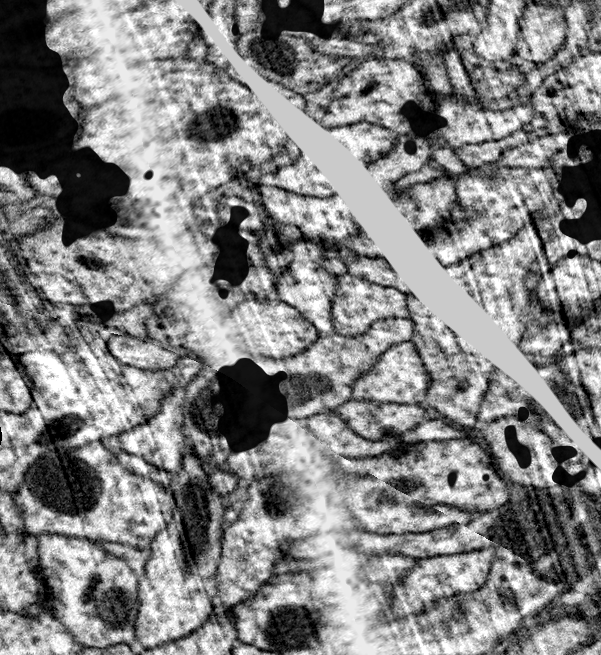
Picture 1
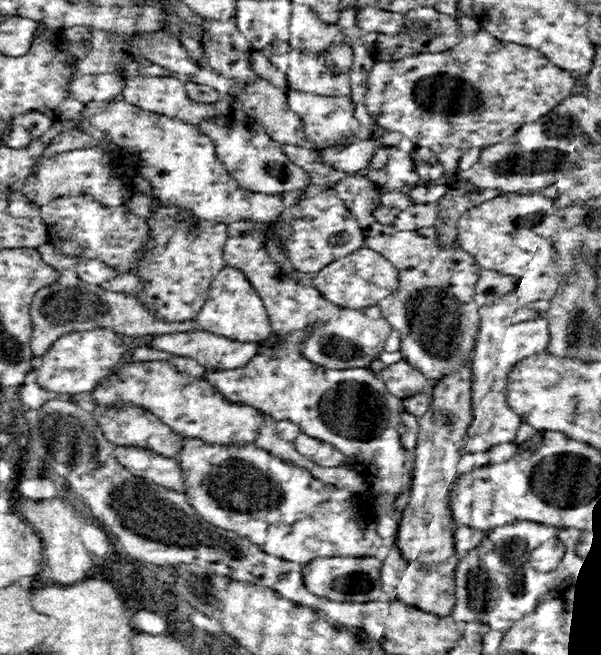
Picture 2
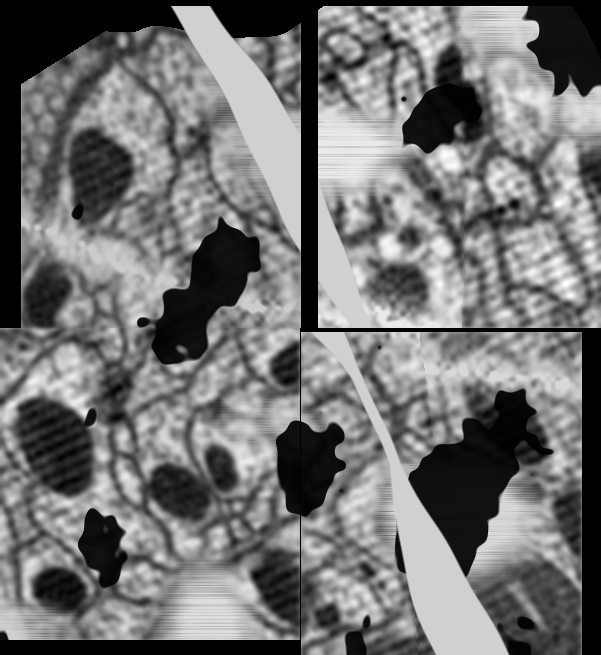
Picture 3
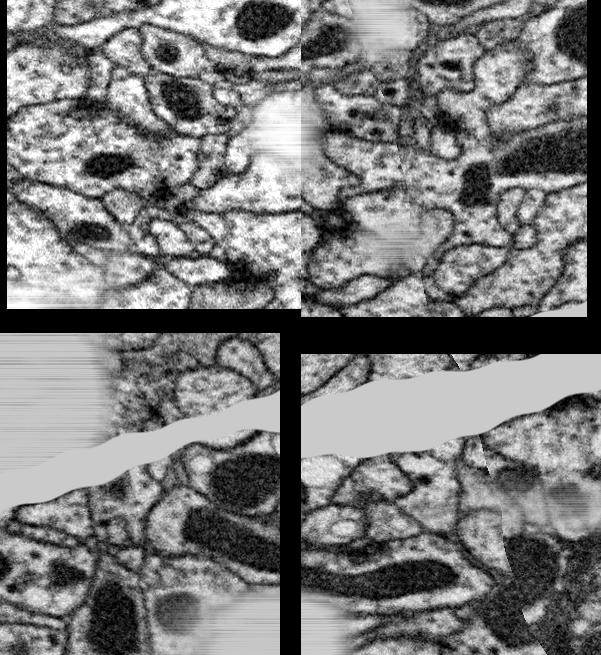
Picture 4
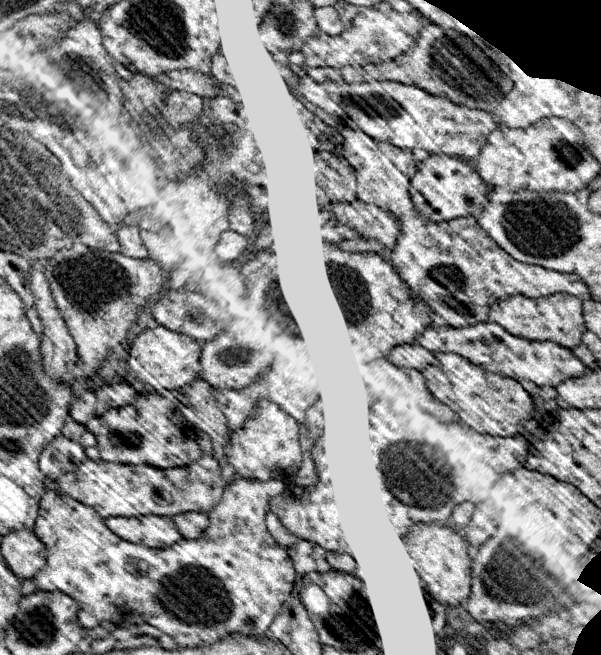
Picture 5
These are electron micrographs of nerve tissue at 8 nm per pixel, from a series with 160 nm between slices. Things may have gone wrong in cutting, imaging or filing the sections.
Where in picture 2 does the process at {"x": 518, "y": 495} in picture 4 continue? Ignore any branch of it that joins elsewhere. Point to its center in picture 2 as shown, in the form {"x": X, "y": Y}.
{"x": 70, "y": 306}

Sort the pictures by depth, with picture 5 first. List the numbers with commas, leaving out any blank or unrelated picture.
5, 3, 2, 1, 4

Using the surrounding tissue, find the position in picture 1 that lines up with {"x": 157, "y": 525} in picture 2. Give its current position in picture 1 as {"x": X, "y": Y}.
{"x": 450, "y": 623}

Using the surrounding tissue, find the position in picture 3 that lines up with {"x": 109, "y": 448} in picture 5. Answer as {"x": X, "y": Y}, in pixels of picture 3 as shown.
{"x": 216, "y": 493}

